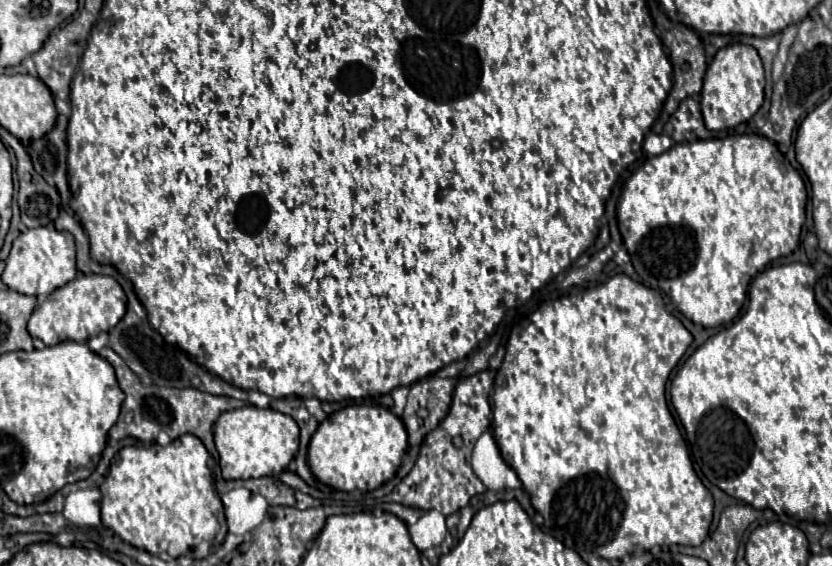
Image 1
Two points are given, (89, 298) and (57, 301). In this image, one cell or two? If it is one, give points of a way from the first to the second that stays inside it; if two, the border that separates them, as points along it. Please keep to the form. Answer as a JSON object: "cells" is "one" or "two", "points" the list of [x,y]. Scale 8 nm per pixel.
{"cells":"one","points":[[72,306]]}

